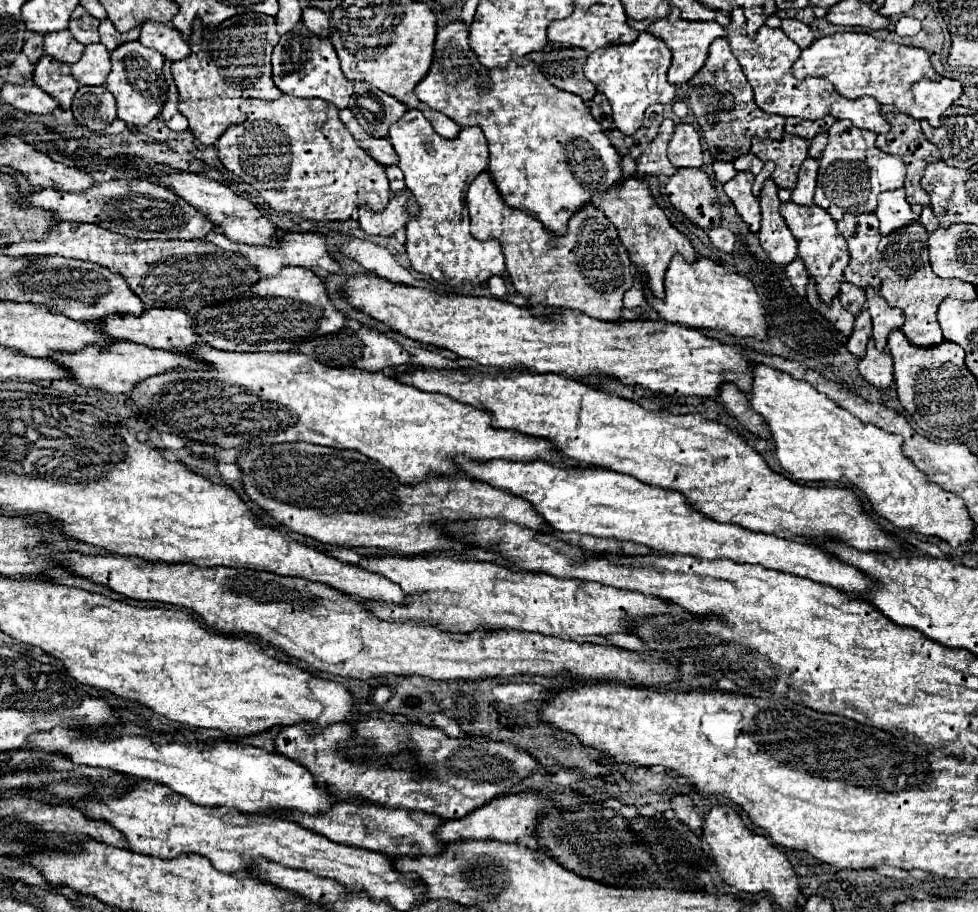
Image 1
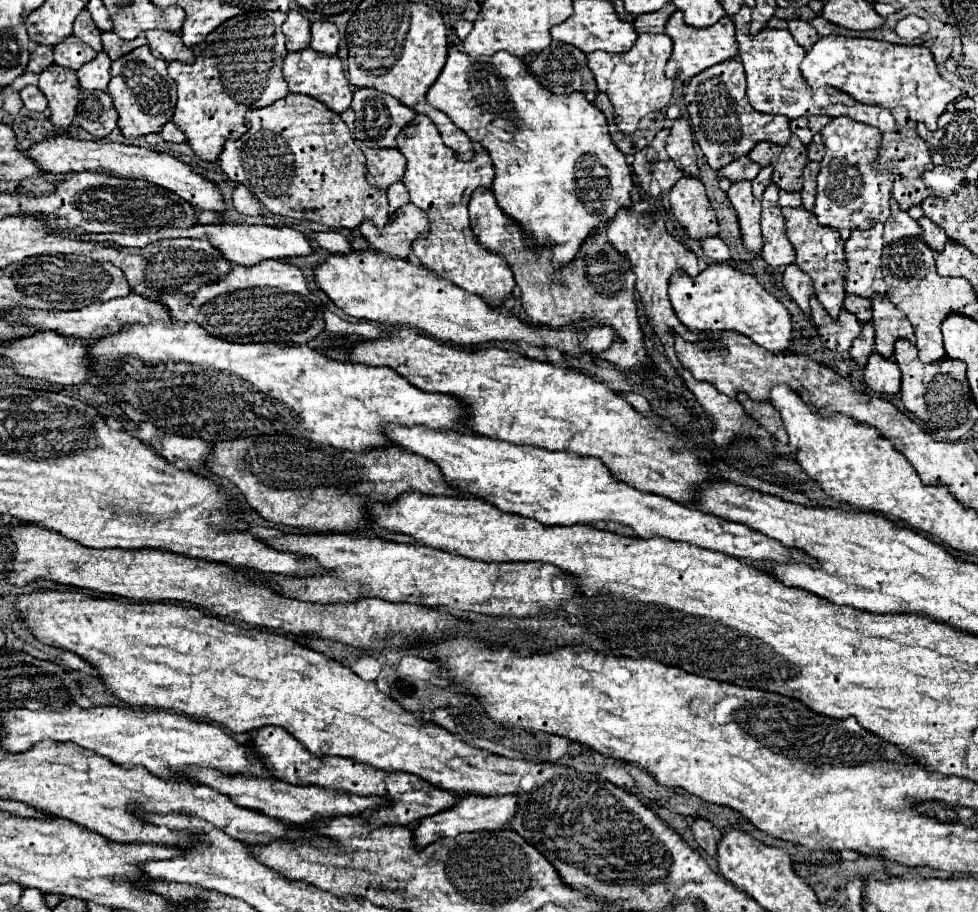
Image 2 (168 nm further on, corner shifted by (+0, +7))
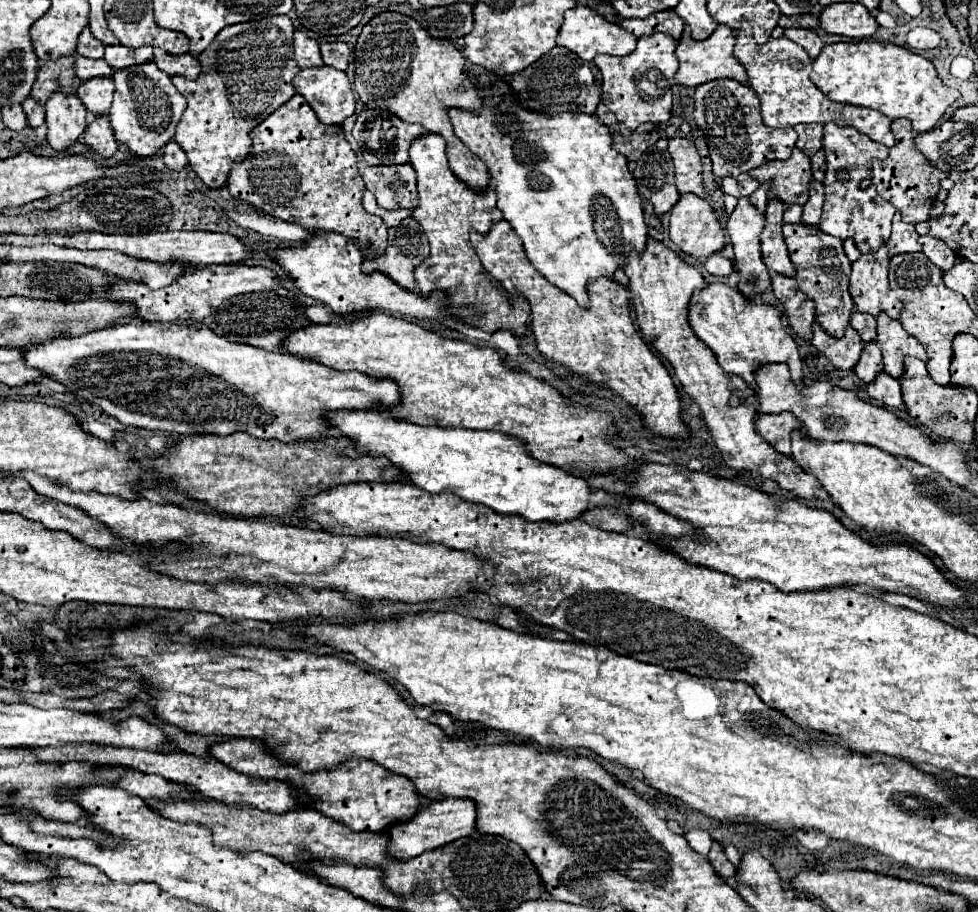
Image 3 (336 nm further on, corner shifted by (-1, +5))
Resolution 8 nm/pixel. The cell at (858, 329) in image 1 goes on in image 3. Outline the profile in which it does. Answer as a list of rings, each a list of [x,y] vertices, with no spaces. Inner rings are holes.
[[[875,341],[871,343],[865,343],[863,345],[863,353],[861,353],[861,359],[859,363],[855,365],[853,369],[857,373],[857,377],[865,383],[869,383],[871,379],[875,379],[875,375],[879,371],[883,371],[883,357],[881,357],[881,351],[877,347]]]

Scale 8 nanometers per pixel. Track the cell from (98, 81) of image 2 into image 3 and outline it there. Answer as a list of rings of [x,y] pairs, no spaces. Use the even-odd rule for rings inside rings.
[[[93,77],[79,85],[77,97],[83,101],[89,113],[93,115],[107,115],[113,103],[113,79],[111,77]]]

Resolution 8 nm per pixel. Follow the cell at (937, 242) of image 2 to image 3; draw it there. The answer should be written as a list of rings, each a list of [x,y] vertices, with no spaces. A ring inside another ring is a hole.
[[[921,235],[919,243],[923,245],[923,253],[929,257],[929,261],[933,261],[941,271],[947,271],[953,267],[955,253],[947,247],[947,243],[943,243],[943,239],[937,239],[931,235]]]

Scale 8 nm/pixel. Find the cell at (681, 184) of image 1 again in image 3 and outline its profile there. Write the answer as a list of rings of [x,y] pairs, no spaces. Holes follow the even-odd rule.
[[[683,193],[671,209],[669,237],[683,253],[707,257],[725,245],[723,229],[707,199]]]

